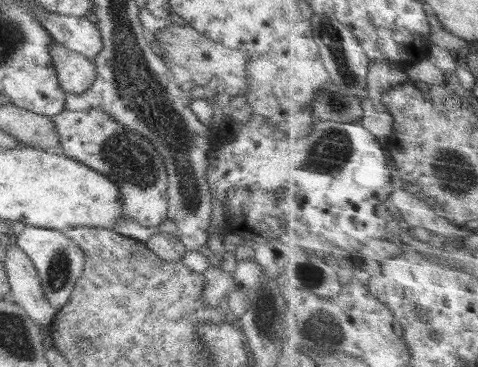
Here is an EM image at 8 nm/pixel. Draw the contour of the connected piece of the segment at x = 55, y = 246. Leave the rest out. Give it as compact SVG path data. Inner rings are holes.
M26 226L25 228L18 235L16 245L26 252L26 255L36 266L40 282L42 282L42 290L45 291L44 294L50 300L50 304L56 307L56 309L60 309L70 300L78 279L83 275L84 263L86 261L84 250L74 240L63 235L60 230L54 231L34 226Z

